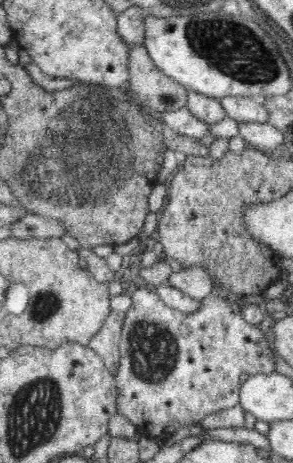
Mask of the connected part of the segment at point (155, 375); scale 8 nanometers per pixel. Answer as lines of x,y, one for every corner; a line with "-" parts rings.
135,285
132,288
133,294
130,296
132,303
130,309
125,312
125,318
123,319
122,331
119,341
119,369
114,374
116,382
116,413
122,414
128,421
136,424
142,431
149,435
157,436
162,432
175,432
187,426
187,424
195,424
195,422
201,422
208,414
231,408
240,404
239,402
239,387
240,383
248,377
248,375
254,374
269,374
276,370
274,368
274,360
277,353
273,340
271,339
270,331
263,328
260,325
249,324
240,312
233,312
230,305
230,297
222,295
220,293
214,293
205,297
201,301
201,306
197,310
193,310
191,314
181,313
174,308
167,306
163,301
163,297
160,297
157,293
151,292
140,285

